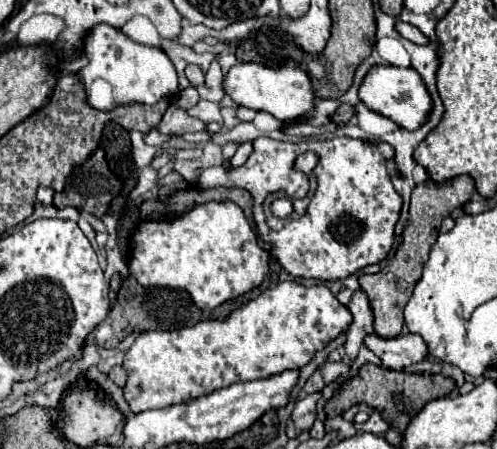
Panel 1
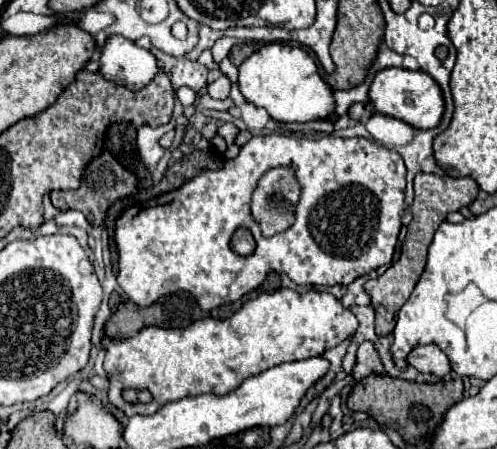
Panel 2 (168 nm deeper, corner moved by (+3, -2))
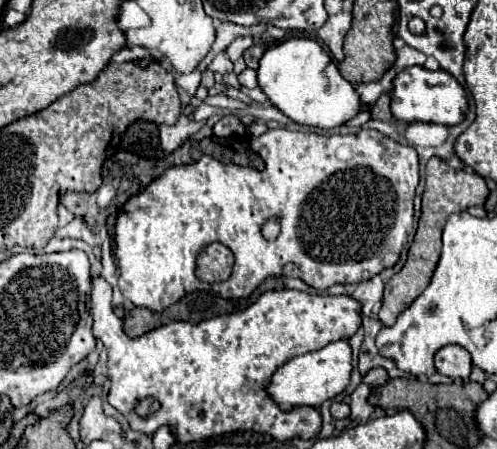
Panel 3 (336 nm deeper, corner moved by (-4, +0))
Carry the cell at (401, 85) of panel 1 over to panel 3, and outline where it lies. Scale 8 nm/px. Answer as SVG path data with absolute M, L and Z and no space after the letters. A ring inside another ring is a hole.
M409 67L395 77L393 85L391 111L393 117L401 123L441 123L453 127L465 119L465 113L469 109L465 89L451 73L443 69L429 71L425 67Z

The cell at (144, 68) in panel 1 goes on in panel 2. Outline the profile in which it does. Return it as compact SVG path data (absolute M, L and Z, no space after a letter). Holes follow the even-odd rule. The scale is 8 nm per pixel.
M120 35L108 37L100 53L100 73L104 79L116 85L128 87L130 91L144 89L158 75L156 57Z

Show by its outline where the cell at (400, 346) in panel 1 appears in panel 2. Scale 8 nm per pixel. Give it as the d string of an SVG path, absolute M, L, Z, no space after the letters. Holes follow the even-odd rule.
M418 345L408 353L408 365L416 367L420 373L432 373L444 377L450 373L448 357L436 345Z

